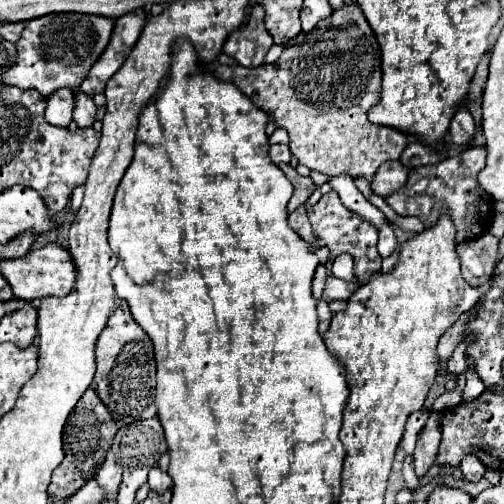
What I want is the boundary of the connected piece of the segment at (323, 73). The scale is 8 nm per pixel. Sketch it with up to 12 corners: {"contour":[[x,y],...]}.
{"contour":[[343,4],[277,64],[217,66],[311,170],[371,180],[381,50]]}

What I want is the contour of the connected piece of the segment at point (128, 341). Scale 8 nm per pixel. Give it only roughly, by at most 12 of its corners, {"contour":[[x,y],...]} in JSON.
{"contour":[[125,300],[93,388],[117,424],[157,414],[153,342]]}

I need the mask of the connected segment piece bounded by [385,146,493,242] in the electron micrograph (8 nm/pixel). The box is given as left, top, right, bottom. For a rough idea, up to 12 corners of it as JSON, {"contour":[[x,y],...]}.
{"contour":[[485,146],[409,172],[385,202],[427,228],[449,214],[457,242],[493,222],[477,182]]}

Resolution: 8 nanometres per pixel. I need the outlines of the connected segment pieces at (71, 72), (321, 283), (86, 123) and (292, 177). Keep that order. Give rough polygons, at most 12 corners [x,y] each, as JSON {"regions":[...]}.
{"regions":[[[113,20],[27,22],[3,84],[49,96],[83,82]],[[319,266],[313,278],[313,297],[321,300],[327,278],[325,266]],[[73,88],[73,120],[79,128],[95,122],[97,106],[81,88]],[[281,164],[283,174],[295,186],[287,206],[289,212],[309,200],[315,184],[299,176],[289,164]]]}

